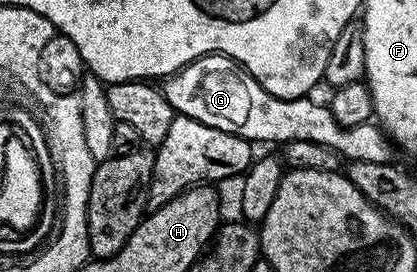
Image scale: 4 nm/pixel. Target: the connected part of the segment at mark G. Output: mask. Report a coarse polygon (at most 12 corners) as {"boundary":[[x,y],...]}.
{"boundary":[[196,59],[163,80],[176,115],[253,145],[314,141],[393,162],[375,121],[338,125],[312,97],[274,97],[239,65]]}

